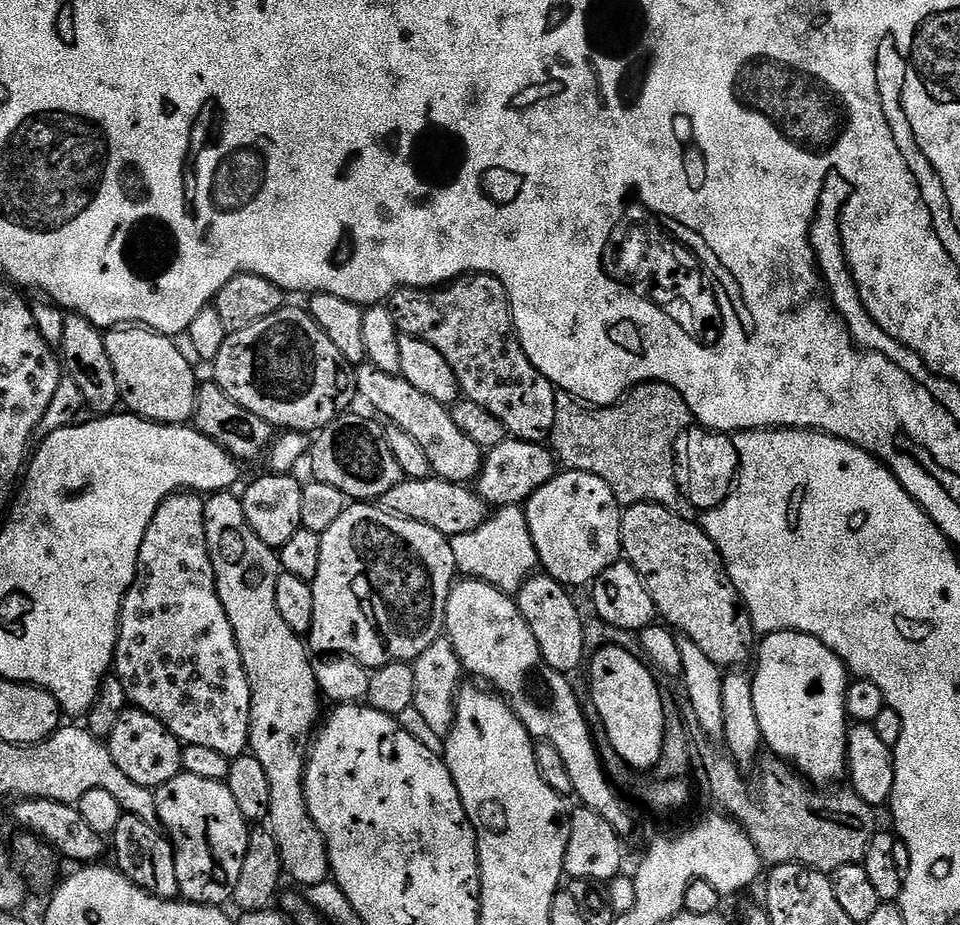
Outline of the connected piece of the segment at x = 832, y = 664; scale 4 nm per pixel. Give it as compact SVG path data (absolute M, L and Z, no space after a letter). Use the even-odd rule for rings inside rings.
M770 632L759 641L756 672L751 673L754 686L754 711L762 726L764 743L773 757L794 766L805 780L816 786L832 786L846 772L846 738L850 721L846 710L846 690L850 673L830 649L818 638L801 632Z

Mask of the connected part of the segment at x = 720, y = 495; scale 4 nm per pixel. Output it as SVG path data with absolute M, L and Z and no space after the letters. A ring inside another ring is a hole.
M692 426L682 437L682 448L678 456L678 483L680 494L699 510L717 508L734 487L736 473L740 471L738 450L734 446L732 436L723 432L712 432L709 428Z

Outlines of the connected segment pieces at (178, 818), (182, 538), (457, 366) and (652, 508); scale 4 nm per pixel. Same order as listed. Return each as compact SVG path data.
M181 771L179 776L170 778L170 782L155 789L155 793L160 828L171 842L176 855L180 896L190 904L227 905L232 900L234 886L238 886L238 878L242 878L242 862L246 858L250 831L249 821L244 819L242 810L238 810L238 802L234 802L234 794L230 794L227 783L223 780L198 778L194 774Z
M181 490L175 492L173 496L168 496L162 502L162 506L158 506L158 510L146 530L146 538L142 538L136 577L126 594L124 605L120 611L120 633L116 639L114 675L118 678L118 682L122 682L122 687L126 689L126 698L129 705L140 708L146 714L162 721L166 726L166 730L170 730L170 734L174 734L180 739L181 745L206 746L207 749L216 750L220 755L235 758L243 756L249 751L248 735L250 734L252 695L250 694L248 675L242 662L242 654L238 650L238 642L234 638L234 630L230 626L230 618L226 618L226 610L222 610L222 602L218 598L214 566L210 562L210 550L206 546L204 502L205 497L203 495L192 490Z
M472 274L439 290L399 288L388 297L386 306L390 314L394 314L397 330L406 336L422 338L422 342L430 342L430 346L434 346L434 350L450 362L450 370L454 370L458 378L463 399L482 406L482 410L490 410L490 414L502 422L509 437L538 444L544 444L551 437L558 389L536 369L534 362L530 362L522 350L520 337L516 335L516 326L512 322L512 304L496 276Z
M630 504L623 509L620 518L620 546L623 559L638 570L650 598L654 598L657 617L681 637L694 642L705 652L706 658L721 670L744 666L754 652L754 629L734 582L728 576L724 559L718 554L714 542L699 523L691 524L679 511L663 508L661 504Z

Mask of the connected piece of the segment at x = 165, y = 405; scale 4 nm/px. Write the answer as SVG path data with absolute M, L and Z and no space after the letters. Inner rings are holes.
M117 326L103 333L106 352L114 366L114 375L120 387L120 398L123 407L133 416L140 416L143 420L152 420L156 424L187 425L196 409L196 380L197 369L185 358L175 345L173 337L164 336L161 332L154 332L143 326Z

